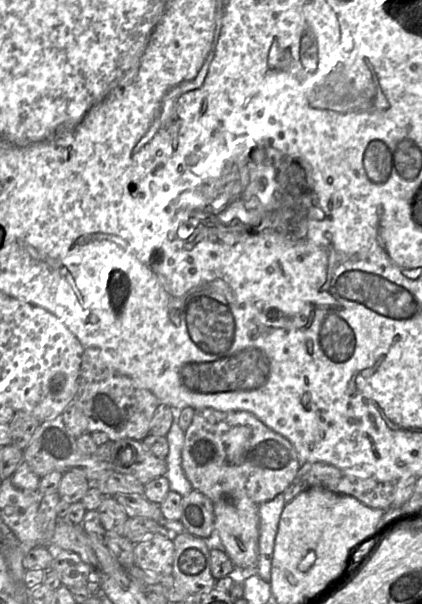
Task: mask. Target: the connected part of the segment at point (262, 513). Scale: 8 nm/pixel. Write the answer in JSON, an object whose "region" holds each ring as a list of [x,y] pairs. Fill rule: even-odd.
{"region":[[[283,493],[272,500],[258,504],[259,558],[255,572],[266,582],[271,579],[272,557],[279,519],[285,506]]]}

